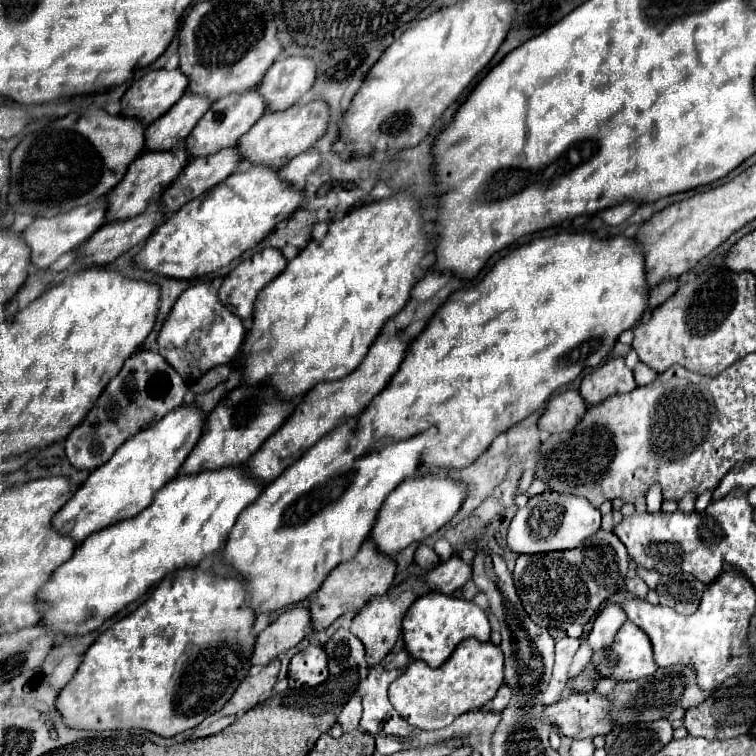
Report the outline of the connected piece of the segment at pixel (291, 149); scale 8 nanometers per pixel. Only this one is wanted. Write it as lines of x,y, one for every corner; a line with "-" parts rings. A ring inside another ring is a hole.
313,100
303,106
289,106
287,110
279,112
265,112
253,128
241,136
241,148
245,148
245,160
255,164
265,164
271,168
283,168
291,158
297,154
309,150
325,132
329,126
329,104
323,100

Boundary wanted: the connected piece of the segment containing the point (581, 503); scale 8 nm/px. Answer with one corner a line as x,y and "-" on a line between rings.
543,492
529,498
527,506
517,510
511,526
507,544
517,554
539,554
553,550
571,550
577,548
585,538
593,536
599,530
601,512
581,496
569,496
559,492

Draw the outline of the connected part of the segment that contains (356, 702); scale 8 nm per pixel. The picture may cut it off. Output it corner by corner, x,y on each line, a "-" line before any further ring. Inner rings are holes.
351,696
351,700
339,714
339,724
343,726
343,732
351,732
359,726
359,720
361,720
361,698

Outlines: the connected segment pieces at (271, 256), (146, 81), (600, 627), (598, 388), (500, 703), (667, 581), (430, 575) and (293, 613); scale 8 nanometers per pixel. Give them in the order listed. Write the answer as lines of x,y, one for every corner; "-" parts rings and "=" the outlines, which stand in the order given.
265,248
243,260
221,284
221,298
243,320
255,312
259,292
277,278
287,266
287,258
279,248
=
159,68
147,72
135,80
121,100
121,114
137,116
145,124
151,124
163,116
187,90
189,78
181,68
=
605,604
595,620
593,620
593,628
587,636
587,644
591,646
591,652
601,652
607,646
613,644
613,638
617,634
617,630
623,626
623,622
627,620
621,604
=
611,358
603,366
589,372
581,382
581,396
587,404
599,404
607,396
613,394
627,394
635,390
635,378
633,372
625,366
623,358
=
501,686
499,692
497,692
497,696
485,706
485,710
487,710
487,712
503,712
503,708
509,704
509,700
511,700
509,688
507,688
507,686
=
661,576
657,586
659,602
671,606
679,614
693,614
703,596
705,584
701,584
695,576
=
451,556
447,562
441,562
437,568
425,574
425,584
429,584
435,592
453,594
459,590
471,576
469,564
465,564
459,556
=
295,606
285,610
275,622
271,622
257,638
253,664
267,664
283,652
295,648
311,632
309,606

